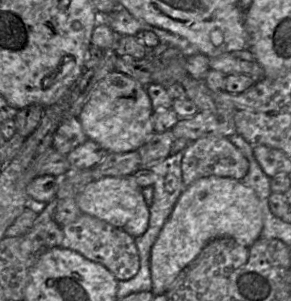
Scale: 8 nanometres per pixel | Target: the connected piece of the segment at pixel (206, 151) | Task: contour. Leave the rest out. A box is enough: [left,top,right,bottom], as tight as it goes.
[181,137,249,187]

